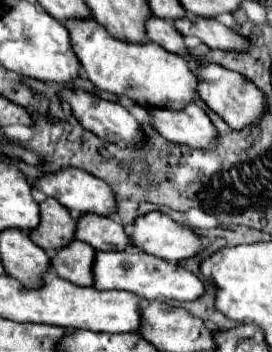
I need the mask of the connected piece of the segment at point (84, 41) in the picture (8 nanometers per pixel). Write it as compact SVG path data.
M70 19L66 29L72 37L72 47L80 57L86 77L102 91L116 97L130 97L136 105L142 107L160 107L180 111L196 99L196 75L192 73L188 61L180 55L160 49L156 43L132 45L122 43L108 35L96 21Z

